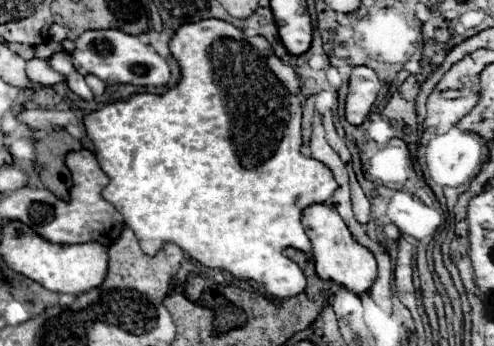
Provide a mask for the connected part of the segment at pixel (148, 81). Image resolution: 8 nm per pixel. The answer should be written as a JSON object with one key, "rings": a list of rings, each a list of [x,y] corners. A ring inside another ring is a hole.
{"rings":[[[118,29],[86,31],[76,39],[72,51],[72,63],[80,75],[96,75],[108,85],[140,85],[140,87],[162,87],[170,79],[168,63],[138,37],[122,33]]]}

